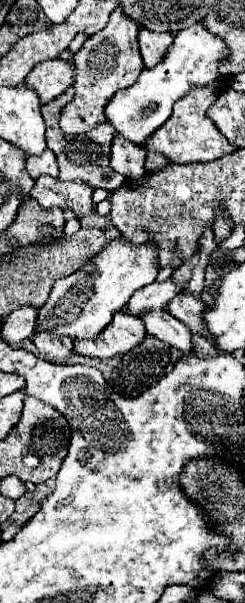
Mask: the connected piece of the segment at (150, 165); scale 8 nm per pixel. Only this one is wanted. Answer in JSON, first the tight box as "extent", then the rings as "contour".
{"extent":[146,151,170,173],"contour":[[[148,151],[148,155],[146,155],[146,171],[148,173],[152,173],[154,169],[164,169],[166,165],[170,165],[170,161],[162,155],[162,153],[156,153],[156,151]]]}

